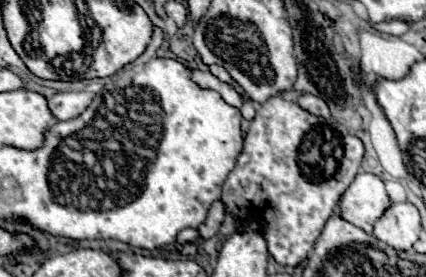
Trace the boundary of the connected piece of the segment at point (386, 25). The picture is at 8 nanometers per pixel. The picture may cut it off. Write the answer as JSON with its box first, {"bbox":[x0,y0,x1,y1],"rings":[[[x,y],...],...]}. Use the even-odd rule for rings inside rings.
{"bbox":[373,20,409,36],"rings":[[[400,20],[382,22],[382,23],[373,25],[373,27],[382,33],[392,34],[395,36],[403,35],[409,30],[409,25]]]}

